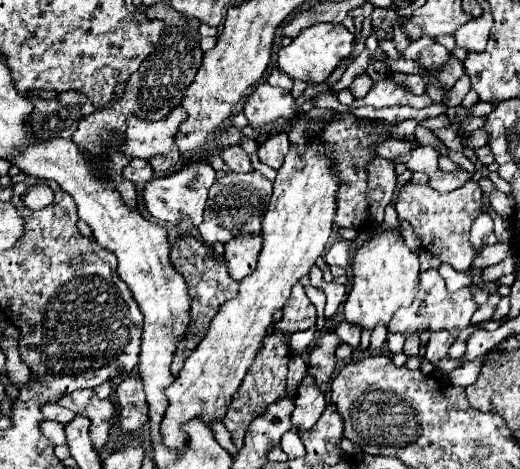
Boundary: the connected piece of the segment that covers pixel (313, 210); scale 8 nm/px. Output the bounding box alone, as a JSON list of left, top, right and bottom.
[160,140,340,452]

